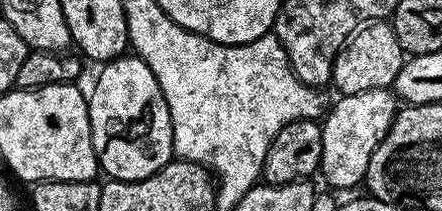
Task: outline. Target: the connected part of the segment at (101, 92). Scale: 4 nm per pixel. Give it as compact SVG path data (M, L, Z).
M122 55L100 66L101 74L88 94L89 122L97 164L106 178L142 181L174 160L173 124L167 99L151 75L151 67L136 55Z

